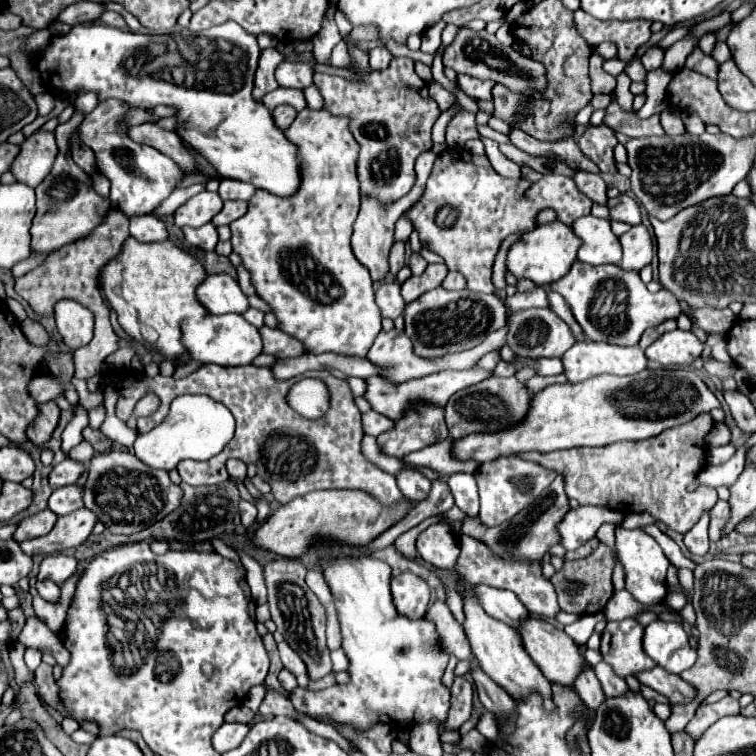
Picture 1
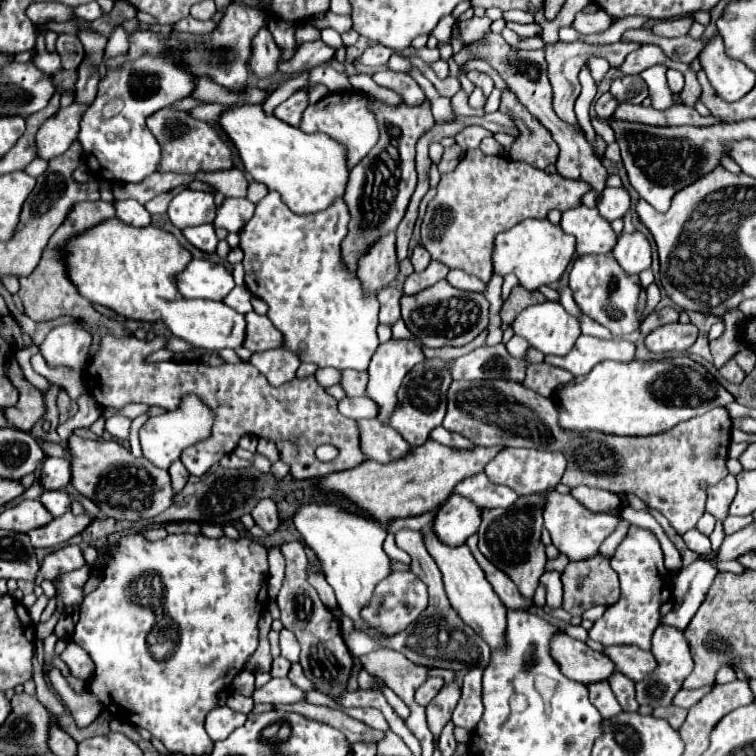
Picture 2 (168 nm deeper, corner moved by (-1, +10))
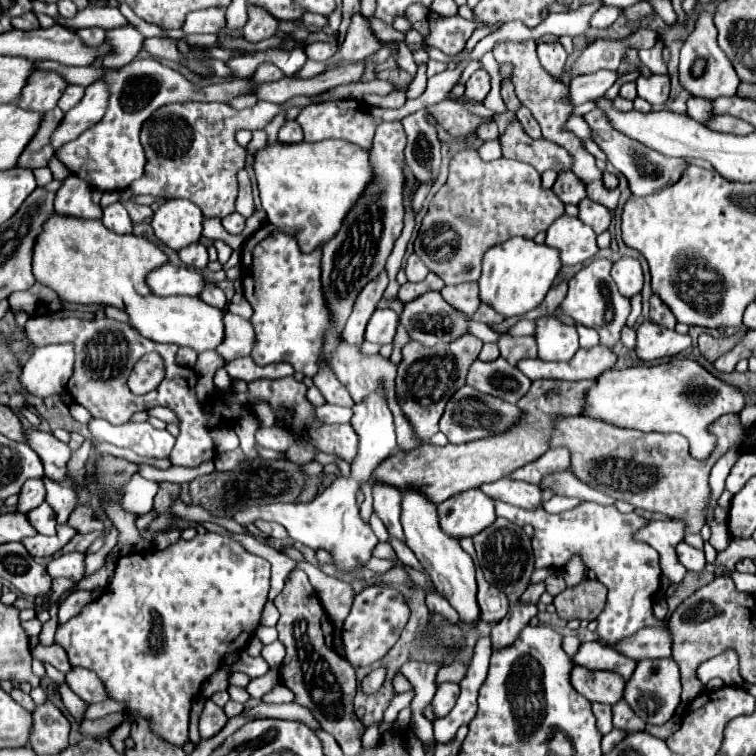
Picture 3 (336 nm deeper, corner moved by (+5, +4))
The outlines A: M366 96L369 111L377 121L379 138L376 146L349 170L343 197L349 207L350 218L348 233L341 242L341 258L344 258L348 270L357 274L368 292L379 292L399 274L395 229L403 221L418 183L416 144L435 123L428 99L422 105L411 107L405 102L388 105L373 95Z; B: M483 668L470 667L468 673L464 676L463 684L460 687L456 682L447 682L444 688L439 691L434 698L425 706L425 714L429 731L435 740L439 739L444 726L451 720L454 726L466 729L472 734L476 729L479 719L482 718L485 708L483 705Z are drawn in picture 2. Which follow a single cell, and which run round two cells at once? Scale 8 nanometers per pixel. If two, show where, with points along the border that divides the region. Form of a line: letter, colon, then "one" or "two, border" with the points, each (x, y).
A: two, border (394, 231), (392, 230), (381, 235), (366, 248), (358, 258), (356, 264), (357, 273)
B: two, border (461, 687), (460, 696), (453, 708), (451, 719)

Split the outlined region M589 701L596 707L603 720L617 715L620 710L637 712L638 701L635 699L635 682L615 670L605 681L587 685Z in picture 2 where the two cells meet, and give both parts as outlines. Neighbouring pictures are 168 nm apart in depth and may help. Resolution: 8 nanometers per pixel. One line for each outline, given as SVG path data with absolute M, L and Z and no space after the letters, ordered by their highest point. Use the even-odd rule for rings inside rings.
M615 670L614 674L607 680L618 704L621 705L621 710L637 712L639 704L635 699L635 682L618 670Z
M608 680L591 683L587 685L587 689L589 701L596 707L603 720L610 719L617 715L617 712L620 712L621 705L618 704L618 700L616 700Z

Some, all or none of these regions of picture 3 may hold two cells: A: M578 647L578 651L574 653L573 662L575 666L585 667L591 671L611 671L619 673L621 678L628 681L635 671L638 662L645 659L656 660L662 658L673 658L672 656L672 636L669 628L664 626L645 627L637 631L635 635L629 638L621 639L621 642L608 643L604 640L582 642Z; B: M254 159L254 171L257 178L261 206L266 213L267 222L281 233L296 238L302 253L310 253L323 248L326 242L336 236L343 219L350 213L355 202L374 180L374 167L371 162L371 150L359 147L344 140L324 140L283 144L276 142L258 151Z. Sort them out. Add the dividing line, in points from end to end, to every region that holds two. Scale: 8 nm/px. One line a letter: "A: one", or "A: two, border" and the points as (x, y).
A: two, border (600, 641), (605, 646), (609, 646), (637, 663)
B: one

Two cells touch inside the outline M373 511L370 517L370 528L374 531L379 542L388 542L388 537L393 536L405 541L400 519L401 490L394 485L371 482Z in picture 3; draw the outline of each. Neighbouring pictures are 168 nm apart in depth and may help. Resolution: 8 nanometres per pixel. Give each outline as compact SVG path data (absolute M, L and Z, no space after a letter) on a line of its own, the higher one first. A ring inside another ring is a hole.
M371 482L373 511L381 519L388 530L389 536L405 541L403 528L400 519L401 512L401 490L394 488L394 485Z
M372 512L372 516L370 517L370 528L374 531L379 542L388 542L389 533L383 523L381 523L381 519L378 518L375 512Z

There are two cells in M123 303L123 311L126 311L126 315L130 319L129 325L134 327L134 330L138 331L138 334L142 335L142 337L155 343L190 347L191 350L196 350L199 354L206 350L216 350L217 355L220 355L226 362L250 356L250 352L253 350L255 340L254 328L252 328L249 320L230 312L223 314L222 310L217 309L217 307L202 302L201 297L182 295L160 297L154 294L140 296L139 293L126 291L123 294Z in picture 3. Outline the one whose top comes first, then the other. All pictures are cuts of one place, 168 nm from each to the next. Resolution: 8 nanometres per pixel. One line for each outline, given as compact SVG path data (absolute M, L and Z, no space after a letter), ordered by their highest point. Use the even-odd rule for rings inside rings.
M126 291L123 294L126 315L130 319L129 325L138 334L155 343L179 347L190 347L197 353L206 350L217 350L225 339L223 312L202 302L201 297L173 295L160 297L159 295L140 296L139 293Z
M227 312L223 314L225 339L216 353L226 362L250 356L254 346L254 328L247 319Z

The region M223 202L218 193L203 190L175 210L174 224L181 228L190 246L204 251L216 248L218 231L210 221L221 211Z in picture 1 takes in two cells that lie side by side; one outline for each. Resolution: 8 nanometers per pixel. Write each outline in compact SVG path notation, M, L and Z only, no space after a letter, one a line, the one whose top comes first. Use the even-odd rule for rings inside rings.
M203 190L177 208L172 219L181 230L185 227L201 227L210 223L213 216L221 211L223 202L218 193Z
M213 223L201 227L185 227L182 229L185 241L204 251L213 251L218 242L218 231Z

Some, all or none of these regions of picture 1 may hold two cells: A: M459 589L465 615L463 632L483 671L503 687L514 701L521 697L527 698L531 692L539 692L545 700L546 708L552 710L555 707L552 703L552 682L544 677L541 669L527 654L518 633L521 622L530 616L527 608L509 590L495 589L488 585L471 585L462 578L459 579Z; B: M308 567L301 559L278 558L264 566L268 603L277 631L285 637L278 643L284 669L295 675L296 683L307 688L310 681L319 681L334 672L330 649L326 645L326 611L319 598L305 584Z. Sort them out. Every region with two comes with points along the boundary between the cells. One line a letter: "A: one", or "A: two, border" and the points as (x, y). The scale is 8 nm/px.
A: two, border (472, 585), (471, 587), (482, 608), (491, 616), (502, 620), (517, 630)
B: two, border (285, 640), (302, 661), (307, 677), (310, 680)

